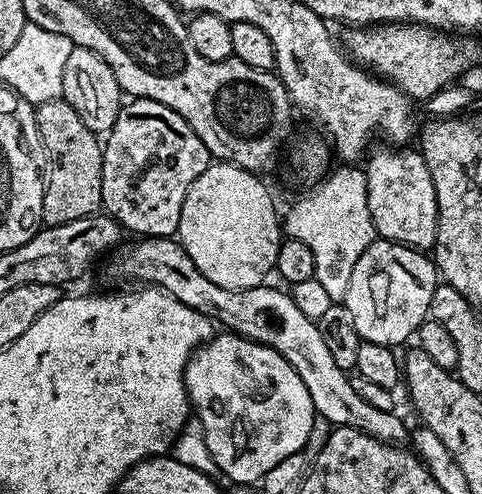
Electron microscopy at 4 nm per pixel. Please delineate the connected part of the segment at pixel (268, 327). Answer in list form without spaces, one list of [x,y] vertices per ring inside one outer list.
[[[143,237],[136,241],[139,241],[136,245],[128,244],[118,254],[120,257],[115,261],[117,276],[131,281],[127,283],[150,283],[161,288],[185,303],[185,307],[193,307],[199,313],[208,314],[212,322],[219,324],[220,321],[224,330],[273,347],[273,351],[282,355],[291,364],[293,371],[301,375],[305,388],[309,390],[309,399],[313,399],[316,414],[329,419],[332,427],[356,429],[388,443],[403,443],[406,439],[407,429],[398,417],[398,412],[381,411],[381,407],[373,407],[373,403],[365,403],[365,399],[357,395],[348,370],[337,367],[325,339],[321,339],[316,318],[305,315],[305,311],[297,307],[290,292],[282,293],[281,290],[274,289],[271,283],[245,290],[219,287],[197,269],[178,240],[169,237]]]

